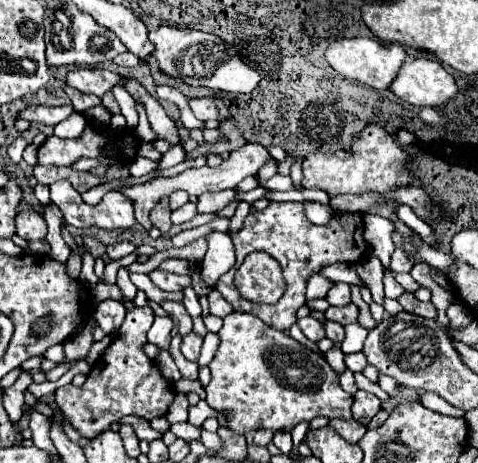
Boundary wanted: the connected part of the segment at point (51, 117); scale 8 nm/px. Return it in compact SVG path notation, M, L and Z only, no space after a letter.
M31 104L31 106L23 108L17 114L17 118L29 120L29 122L39 122L45 126L55 126L61 120L65 120L71 112L73 112L71 106L35 106L35 104Z

